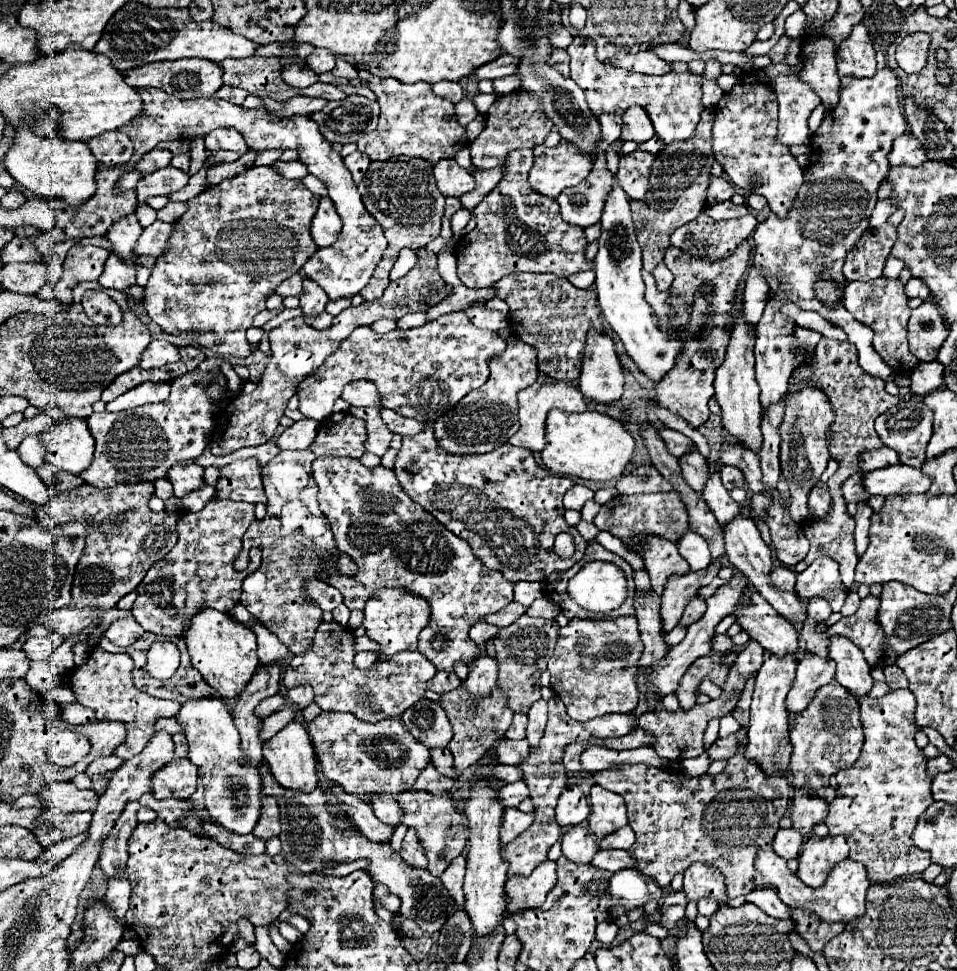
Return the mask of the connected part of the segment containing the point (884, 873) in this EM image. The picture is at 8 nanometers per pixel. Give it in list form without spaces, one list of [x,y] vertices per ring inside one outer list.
[[[893,690],[881,698],[863,696],[859,704],[865,744],[857,762],[847,770],[837,772],[837,798],[829,804],[829,816],[825,818],[825,824],[831,836],[847,838],[847,844],[851,848],[849,858],[865,864],[869,880],[873,884],[885,884],[899,876],[921,874],[931,864],[929,854],[925,850],[919,850],[911,840],[917,818],[933,804],[931,780],[925,774],[927,758],[915,744],[915,734],[919,728],[915,724],[915,696],[911,690]]]

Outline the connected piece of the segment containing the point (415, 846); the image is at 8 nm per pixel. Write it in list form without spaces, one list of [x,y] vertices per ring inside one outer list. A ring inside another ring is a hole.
[[[413,828],[407,830],[405,840],[403,840],[403,848],[401,848],[401,856],[407,864],[411,866],[419,866],[419,868],[427,868],[427,856],[425,850],[417,838],[417,832]]]

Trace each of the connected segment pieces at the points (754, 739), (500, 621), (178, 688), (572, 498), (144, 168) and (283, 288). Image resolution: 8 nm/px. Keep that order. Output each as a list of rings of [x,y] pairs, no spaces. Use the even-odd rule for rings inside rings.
[[[765,652],[765,662],[757,672],[755,692],[751,702],[751,724],[747,734],[749,742],[745,746],[743,756],[747,760],[755,760],[767,776],[783,776],[789,768],[793,746],[789,742],[789,716],[787,716],[785,698],[795,678],[795,666],[797,666],[795,658],[775,658],[773,654]]]
[[[511,602],[509,606],[505,606],[503,610],[499,610],[499,612],[495,612],[495,614],[489,614],[487,618],[483,618],[483,620],[487,620],[487,622],[491,622],[491,624],[495,624],[495,626],[499,626],[499,628],[503,628],[503,626],[509,626],[509,624],[513,624],[521,614],[525,614],[525,606],[521,606],[521,604],[517,604],[517,602]]]
[[[145,632],[145,634],[141,636],[141,640],[135,642],[133,646],[129,648],[121,648],[115,646],[102,635],[99,646],[110,653],[130,654],[134,662],[133,682],[135,682],[135,686],[137,686],[139,690],[143,690],[143,692],[147,692],[147,694],[151,694],[151,696],[155,696],[155,698],[169,698],[169,700],[177,700],[177,702],[185,702],[187,698],[205,698],[205,696],[221,698],[219,694],[215,694],[215,690],[211,690],[211,686],[203,680],[203,676],[193,668],[193,664],[191,664],[191,660],[189,660],[189,654],[187,654],[187,648],[185,648],[185,642],[183,642],[181,636],[171,636],[171,638],[166,638],[164,636],[151,634],[151,632]],[[165,640],[173,642],[175,646],[179,646],[179,650],[181,650],[181,666],[179,666],[179,670],[177,670],[169,680],[155,680],[155,678],[151,678],[151,676],[145,672],[147,648],[149,648],[153,642],[163,642]]]
[[[573,486],[571,490],[567,490],[567,494],[563,496],[563,504],[565,504],[565,508],[569,508],[569,510],[581,510],[583,508],[583,504],[589,500],[589,498],[593,498],[593,490],[589,490],[589,488],[585,488],[585,486]]]
[[[151,150],[151,152],[147,152],[139,160],[137,170],[141,170],[143,174],[149,174],[153,170],[159,170],[163,166],[169,166],[171,164],[171,158],[173,158],[173,154],[169,150]]]
[[[293,274],[291,278],[283,280],[279,286],[277,286],[277,294],[279,296],[299,296],[299,292],[303,290],[303,276],[301,274]]]

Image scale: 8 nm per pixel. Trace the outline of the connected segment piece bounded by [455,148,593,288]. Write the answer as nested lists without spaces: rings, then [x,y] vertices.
[[[531,148],[513,150],[505,162],[505,180],[473,208],[477,226],[465,234],[455,248],[457,276],[465,286],[491,288],[511,272],[553,272],[567,278],[579,270],[593,270],[593,262],[589,262],[585,254],[587,238],[583,228],[563,222],[559,204],[531,190],[527,174],[533,162],[535,156]]]

